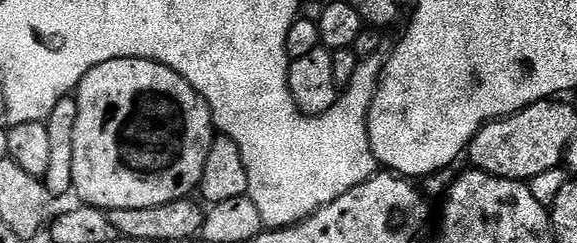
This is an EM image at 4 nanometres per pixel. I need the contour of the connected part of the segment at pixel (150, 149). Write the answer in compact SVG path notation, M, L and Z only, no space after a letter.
M115 58L111 62L103 62L99 66L95 66L90 70L81 80L81 83L77 85L75 89L75 99L79 106L79 118L75 118L75 155L71 157L71 174L73 175L73 192L75 196L78 196L82 205L90 208L99 208L102 210L108 210L114 212L115 210L143 210L147 206L163 206L167 202L175 202L176 200L184 200L192 197L194 193L198 191L201 179L203 178L203 166L207 162L207 154L209 153L209 147L213 145L215 139L215 129L213 127L213 115L209 109L209 104L203 97L195 91L192 86L179 74L175 74L175 70L171 70L167 66L163 66L159 62L154 60L144 60L143 58Z

